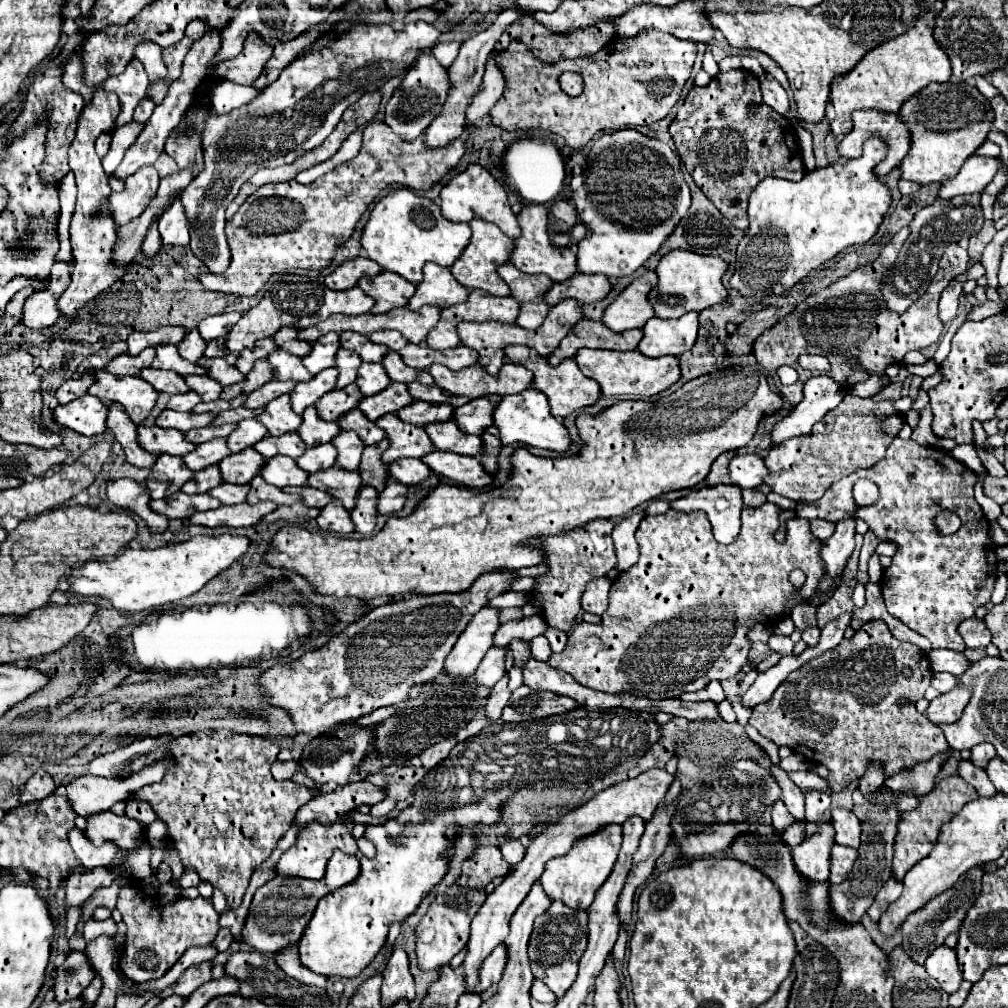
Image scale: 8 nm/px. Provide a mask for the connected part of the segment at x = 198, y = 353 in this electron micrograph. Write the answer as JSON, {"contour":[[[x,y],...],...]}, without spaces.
{"contour":[[[194,329],[184,337],[184,343],[180,343],[178,349],[180,349],[180,355],[184,355],[184,359],[188,359],[190,363],[196,363],[204,355],[206,341],[200,339],[200,333]]]}

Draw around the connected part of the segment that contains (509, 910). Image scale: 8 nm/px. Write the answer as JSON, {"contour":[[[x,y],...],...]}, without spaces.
{"contour":[[[650,769],[644,771],[642,775],[616,783],[600,793],[596,793],[590,801],[586,801],[582,807],[572,809],[570,813],[566,813],[562,819],[548,823],[542,833],[538,837],[532,839],[530,847],[526,849],[526,855],[520,863],[516,863],[512,867],[512,871],[504,877],[504,881],[486,897],[486,903],[480,907],[476,919],[472,919],[472,931],[470,931],[470,941],[468,941],[468,955],[464,961],[464,971],[466,971],[466,987],[472,989],[476,985],[476,967],[480,967],[480,963],[492,953],[492,949],[496,945],[500,945],[506,937],[508,937],[508,923],[510,917],[514,915],[514,911],[518,909],[518,905],[526,899],[526,895],[530,893],[532,885],[540,879],[540,875],[544,873],[544,865],[554,859],[554,857],[562,857],[570,851],[570,847],[578,841],[584,839],[588,835],[594,835],[596,831],[608,827],[608,825],[620,825],[624,823],[628,817],[642,817],[644,823],[648,823],[648,819],[652,819],[654,809],[660,805],[660,801],[666,797],[666,791],[670,789],[674,777],[670,773],[666,773],[664,769]]]}

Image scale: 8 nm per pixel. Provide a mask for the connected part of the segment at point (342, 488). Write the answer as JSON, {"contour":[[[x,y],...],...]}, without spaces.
{"contour":[[[330,467],[328,471],[312,473],[308,479],[310,487],[316,487],[320,491],[330,491],[330,495],[342,505],[352,511],[356,507],[356,497],[360,487],[364,487],[358,471],[344,471],[340,467]]]}

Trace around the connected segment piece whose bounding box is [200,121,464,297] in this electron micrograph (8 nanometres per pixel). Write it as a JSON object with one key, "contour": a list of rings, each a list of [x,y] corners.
{"contour":[[[374,121],[368,127],[364,127],[362,149],[352,161],[338,165],[334,171],[326,173],[324,177],[316,179],[310,185],[300,185],[298,181],[274,183],[268,187],[260,187],[260,191],[250,195],[236,211],[236,215],[226,223],[226,237],[232,251],[232,267],[228,267],[224,275],[206,273],[200,277],[200,281],[206,289],[212,291],[252,297],[266,285],[268,277],[274,273],[288,273],[292,269],[322,271],[332,263],[336,249],[350,239],[362,213],[384,189],[398,185],[408,189],[430,191],[436,183],[442,181],[442,177],[450,169],[458,165],[462,155],[464,155],[464,139],[456,139],[456,143],[452,143],[452,147],[444,147],[444,151],[428,151],[428,147],[424,147],[424,133],[418,135],[414,141],[402,141],[388,125]]]}

